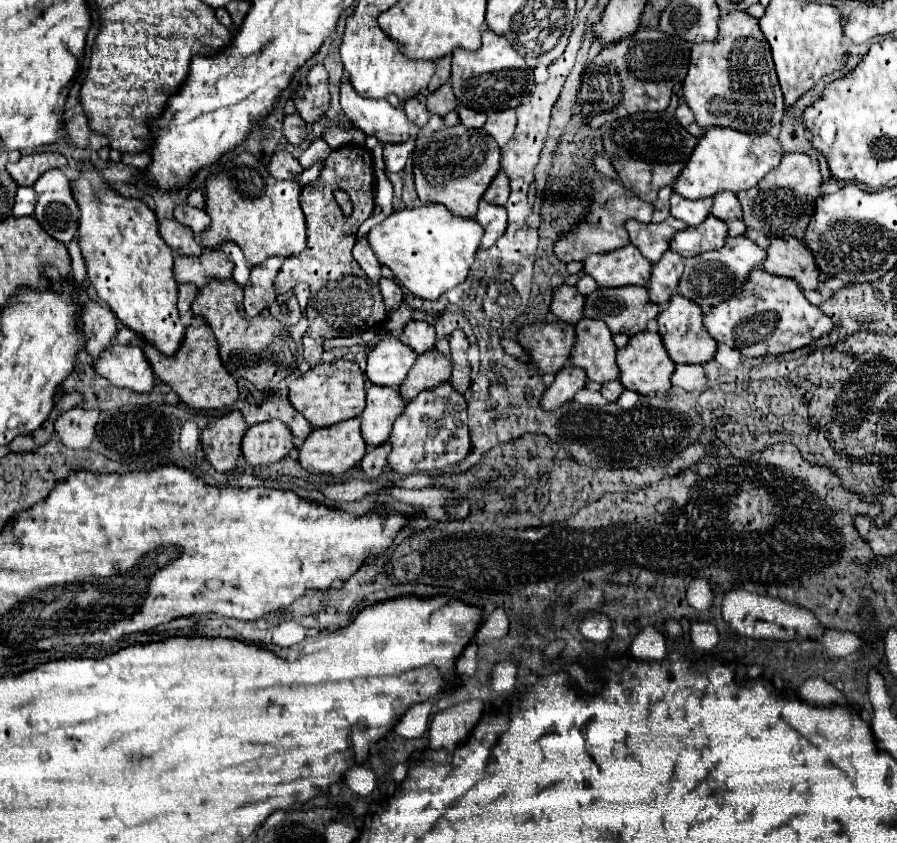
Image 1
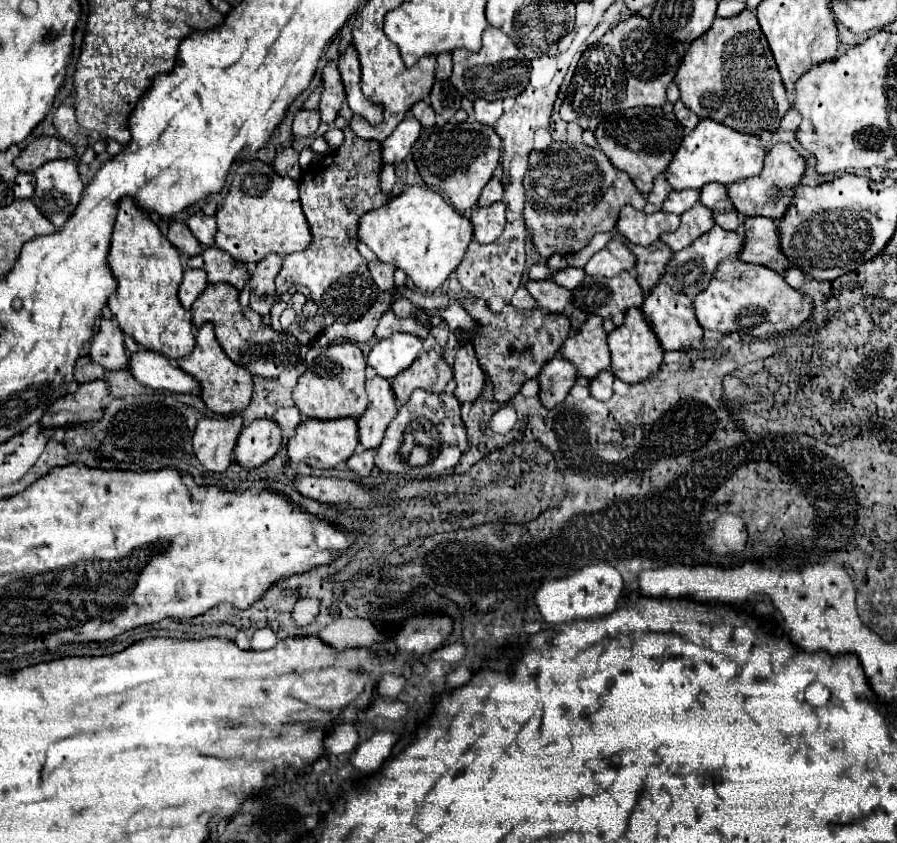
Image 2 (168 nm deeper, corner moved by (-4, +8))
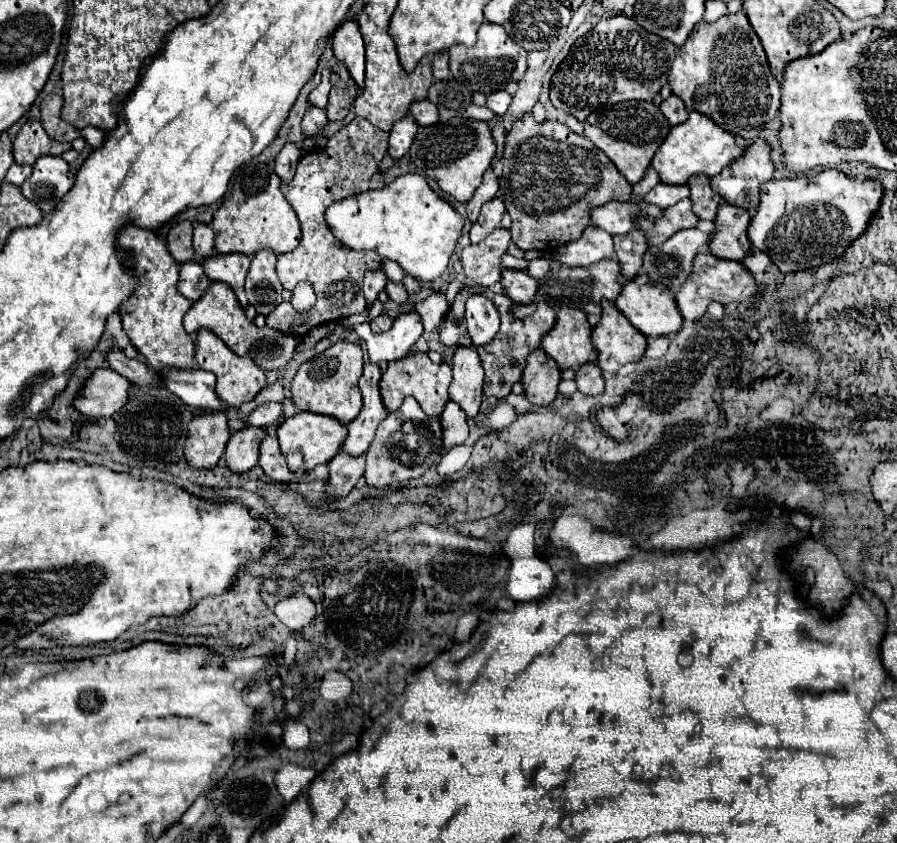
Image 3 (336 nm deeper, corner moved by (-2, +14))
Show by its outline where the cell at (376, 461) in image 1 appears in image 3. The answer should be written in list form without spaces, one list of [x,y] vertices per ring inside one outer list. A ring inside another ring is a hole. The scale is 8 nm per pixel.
[[[337,452],[333,460],[329,460],[329,478],[327,478],[327,494],[329,500],[345,498],[357,480],[363,476],[365,456],[349,456],[345,452]]]

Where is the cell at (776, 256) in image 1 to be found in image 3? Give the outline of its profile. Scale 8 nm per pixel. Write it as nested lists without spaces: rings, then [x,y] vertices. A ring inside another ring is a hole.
[[[723,202],[719,206],[719,214],[715,218],[715,230],[709,242],[709,250],[717,258],[725,260],[741,260],[751,252],[751,242],[747,238],[749,212],[739,210],[739,206],[731,206]]]

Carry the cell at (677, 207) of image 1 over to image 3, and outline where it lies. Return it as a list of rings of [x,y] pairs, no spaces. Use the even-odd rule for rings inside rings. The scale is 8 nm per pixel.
[[[659,182],[659,186],[655,186],[655,190],[651,190],[647,194],[645,202],[655,204],[659,208],[669,208],[683,198],[689,198],[689,188],[685,184],[683,186],[669,186],[669,184]]]

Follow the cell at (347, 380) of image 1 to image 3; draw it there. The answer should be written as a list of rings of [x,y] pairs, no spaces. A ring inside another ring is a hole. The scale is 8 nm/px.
[[[341,340],[299,366],[295,378],[291,380],[293,402],[299,410],[331,416],[341,424],[349,424],[361,412],[361,392],[357,386],[361,372],[363,372],[361,346]]]

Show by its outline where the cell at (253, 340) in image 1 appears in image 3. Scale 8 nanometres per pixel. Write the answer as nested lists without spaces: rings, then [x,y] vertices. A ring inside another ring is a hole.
[[[211,282],[207,292],[203,294],[203,298],[199,298],[199,302],[195,302],[189,308],[189,312],[185,314],[185,330],[191,336],[201,328],[217,334],[235,354],[245,356],[249,352],[251,358],[255,360],[255,364],[261,366],[263,370],[281,370],[293,358],[295,348],[299,344],[299,338],[295,338],[291,334],[285,334],[285,332],[279,332],[273,328],[257,328],[245,316],[245,310],[239,306],[233,290],[223,282]]]

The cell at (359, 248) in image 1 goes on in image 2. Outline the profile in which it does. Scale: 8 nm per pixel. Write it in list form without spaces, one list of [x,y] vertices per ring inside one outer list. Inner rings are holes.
[[[367,262],[369,264],[369,272],[375,280],[375,284],[379,286],[379,290],[391,290],[395,286],[393,282],[393,266],[391,264],[385,264],[385,262]]]

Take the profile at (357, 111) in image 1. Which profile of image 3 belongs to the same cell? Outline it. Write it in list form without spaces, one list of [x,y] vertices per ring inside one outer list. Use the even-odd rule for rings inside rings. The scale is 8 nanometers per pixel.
[[[355,18],[343,22],[333,32],[333,52],[337,60],[343,60],[347,64],[357,86],[364,88],[365,47]]]

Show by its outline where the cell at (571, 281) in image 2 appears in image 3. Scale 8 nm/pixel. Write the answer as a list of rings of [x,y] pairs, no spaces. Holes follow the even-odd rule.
[[[545,258],[529,260],[529,264],[527,264],[525,272],[527,272],[527,274],[531,274],[531,276],[535,276],[535,278],[539,280],[539,278],[543,278],[543,276],[549,272],[549,264],[551,264],[551,260],[545,260]]]

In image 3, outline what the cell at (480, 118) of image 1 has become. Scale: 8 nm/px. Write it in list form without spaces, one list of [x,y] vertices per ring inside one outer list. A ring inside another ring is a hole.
[[[495,92],[491,96],[487,96],[487,108],[493,110],[495,114],[505,114],[507,108],[511,104],[511,94],[509,92]]]

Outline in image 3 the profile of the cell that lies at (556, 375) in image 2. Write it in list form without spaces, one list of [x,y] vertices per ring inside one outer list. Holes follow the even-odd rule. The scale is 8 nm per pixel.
[[[535,350],[529,354],[521,384],[525,388],[525,396],[531,404],[549,406],[557,396],[559,380],[561,380],[559,368],[551,358],[547,358],[543,362],[541,350]]]

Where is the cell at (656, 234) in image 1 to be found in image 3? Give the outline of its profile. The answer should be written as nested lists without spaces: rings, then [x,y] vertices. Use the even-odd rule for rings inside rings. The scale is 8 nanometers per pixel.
[[[609,202],[605,206],[599,206],[591,210],[591,222],[603,230],[607,230],[611,236],[615,234],[627,234],[629,230],[635,230],[635,218],[639,216],[661,216],[661,208],[653,204],[639,204],[633,206],[631,202]]]

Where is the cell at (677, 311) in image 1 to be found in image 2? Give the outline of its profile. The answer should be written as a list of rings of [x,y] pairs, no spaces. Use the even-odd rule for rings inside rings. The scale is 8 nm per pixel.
[[[663,280],[645,298],[645,302],[641,304],[641,310],[649,318],[653,332],[657,334],[657,338],[665,350],[685,350],[703,340],[703,328],[701,328],[701,324],[697,324],[697,316],[693,312],[691,298],[685,296],[683,292],[671,290],[669,284],[665,284]]]

